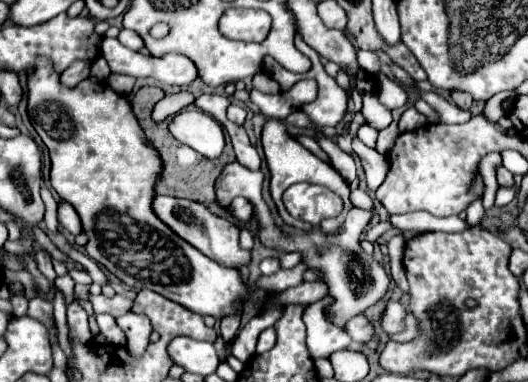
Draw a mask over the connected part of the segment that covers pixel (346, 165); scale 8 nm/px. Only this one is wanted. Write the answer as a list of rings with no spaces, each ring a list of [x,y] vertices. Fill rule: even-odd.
[[[321,136],[317,142],[331,156],[331,166],[351,184],[355,180],[355,176],[357,176],[355,174],[355,160],[353,160],[353,156],[345,154],[343,150],[339,150],[339,146],[333,144],[333,142],[329,142],[325,136]]]

